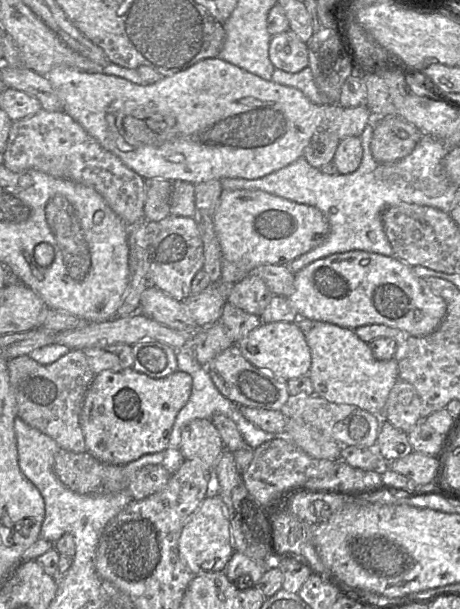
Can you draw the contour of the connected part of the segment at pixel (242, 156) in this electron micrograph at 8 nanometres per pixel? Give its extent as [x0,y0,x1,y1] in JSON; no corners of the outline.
[46,57,373,185]

